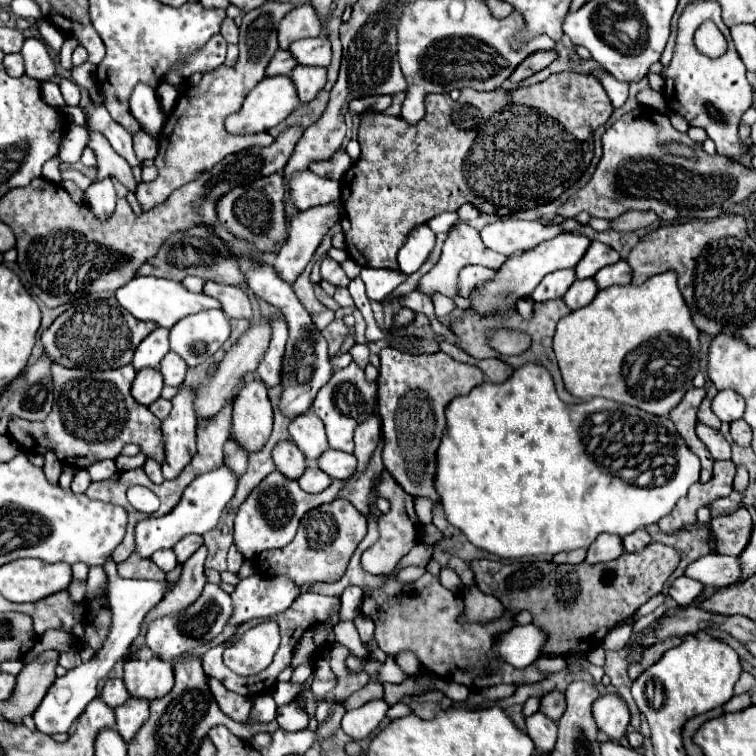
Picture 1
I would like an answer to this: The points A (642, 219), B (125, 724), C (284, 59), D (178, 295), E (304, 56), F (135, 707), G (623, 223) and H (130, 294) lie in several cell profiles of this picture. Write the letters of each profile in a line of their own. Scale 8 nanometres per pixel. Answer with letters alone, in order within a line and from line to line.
A G
B F
C
D H
E

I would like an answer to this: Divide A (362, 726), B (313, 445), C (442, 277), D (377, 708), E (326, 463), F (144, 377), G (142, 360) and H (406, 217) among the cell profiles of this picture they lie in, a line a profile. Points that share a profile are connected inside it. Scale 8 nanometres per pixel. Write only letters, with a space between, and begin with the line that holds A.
A D
B
C
E
F
G
H

